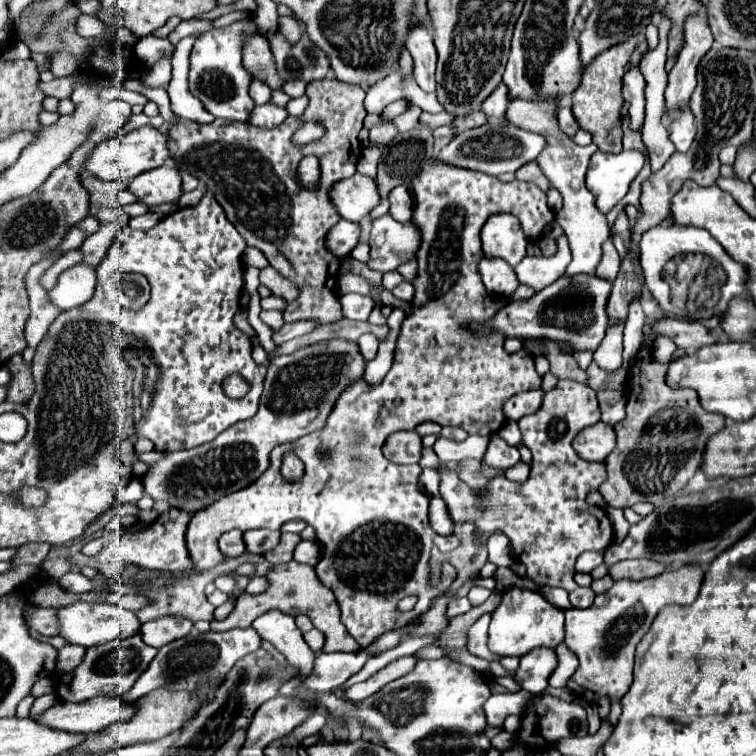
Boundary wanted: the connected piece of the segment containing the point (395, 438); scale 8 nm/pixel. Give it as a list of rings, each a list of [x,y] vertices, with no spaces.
[[[397,431],[389,435],[385,441],[385,457],[393,463],[407,465],[407,463],[419,463],[421,459],[421,437],[415,431]]]

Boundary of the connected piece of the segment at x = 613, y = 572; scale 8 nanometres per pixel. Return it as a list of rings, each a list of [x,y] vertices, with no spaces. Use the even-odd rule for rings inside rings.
[[[627,559],[625,563],[615,563],[613,567],[609,567],[609,575],[613,581],[621,581],[621,579],[641,581],[641,579],[655,577],[663,571],[665,571],[665,565],[653,563],[649,559]]]

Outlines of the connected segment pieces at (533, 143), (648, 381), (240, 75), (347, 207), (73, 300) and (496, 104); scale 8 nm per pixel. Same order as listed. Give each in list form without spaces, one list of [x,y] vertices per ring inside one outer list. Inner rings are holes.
[[[497,121],[497,123],[485,123],[483,127],[459,133],[457,137],[451,139],[451,143],[447,143],[441,149],[439,159],[445,163],[453,163],[457,167],[483,171],[487,175],[499,175],[507,171],[515,173],[521,165],[535,161],[543,149],[545,149],[545,139],[541,135],[523,131],[515,125],[503,125]]]
[[[649,323],[643,329],[643,347],[631,367],[627,385],[627,417],[613,427],[617,445],[605,459],[607,479],[599,487],[605,503],[619,509],[633,507],[639,501],[657,503],[681,491],[699,469],[701,451],[705,451],[709,435],[715,435],[725,427],[725,417],[707,413],[699,407],[697,393],[693,389],[669,391],[665,383],[667,365],[651,359],[647,343],[653,339],[649,339],[647,329],[651,330]]]
[[[237,21],[229,27],[221,27],[217,31],[207,31],[195,43],[191,51],[191,65],[189,65],[189,91],[203,103],[203,107],[219,119],[235,119],[247,121],[255,103],[249,97],[247,89],[251,83],[251,75],[243,69],[241,63],[241,49],[243,49],[243,33],[255,33],[257,27],[253,21],[243,23]]]
[[[355,173],[333,187],[333,203],[343,219],[363,221],[371,209],[379,205],[379,193],[375,189],[375,181]]]
[[[75,265],[59,275],[57,285],[49,291],[51,301],[63,311],[81,307],[93,297],[95,269],[89,265]]]
[[[500,83],[493,91],[493,95],[483,103],[483,111],[491,117],[499,117],[501,121],[505,121],[505,109],[509,105],[509,99],[507,99],[508,88],[505,84]]]

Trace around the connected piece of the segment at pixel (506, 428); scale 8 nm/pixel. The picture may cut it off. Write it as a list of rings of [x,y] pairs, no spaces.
[[[505,421],[505,425],[499,429],[499,435],[513,447],[521,447],[523,439],[521,439],[521,431],[517,427],[515,421]]]

